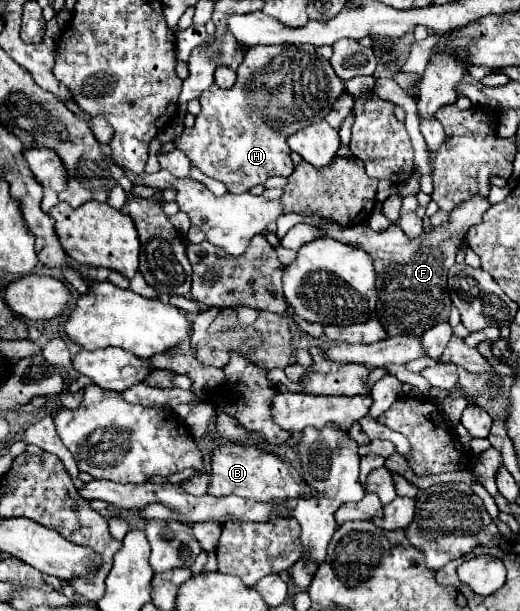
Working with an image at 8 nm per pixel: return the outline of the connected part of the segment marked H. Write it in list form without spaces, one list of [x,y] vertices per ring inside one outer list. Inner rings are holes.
[[[257,45],[249,47],[241,63],[239,81],[231,89],[211,85],[199,97],[201,111],[191,129],[185,129],[181,137],[175,139],[175,147],[187,153],[191,163],[205,173],[227,185],[229,193],[245,193],[265,179],[281,175],[289,177],[295,169],[291,161],[291,149],[287,137],[311,123],[323,121],[333,109],[335,99],[345,89],[343,81],[333,73],[333,67],[323,59],[313,45]]]

